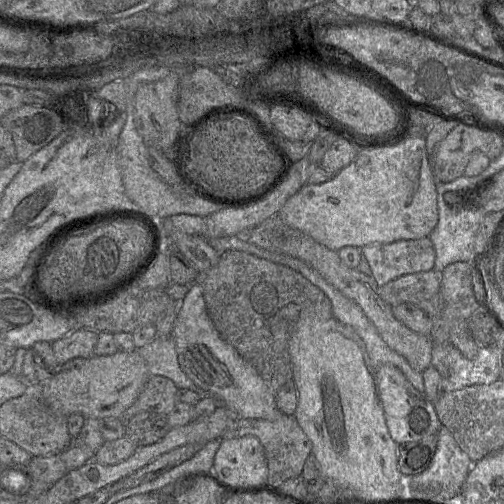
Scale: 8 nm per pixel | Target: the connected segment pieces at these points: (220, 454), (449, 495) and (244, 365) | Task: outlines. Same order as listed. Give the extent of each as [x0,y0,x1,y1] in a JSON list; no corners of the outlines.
[[212,435,271,491],[404,426,473,501],[172,283,281,420]]

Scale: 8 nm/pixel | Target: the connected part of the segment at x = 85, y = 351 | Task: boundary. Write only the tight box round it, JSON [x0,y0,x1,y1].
[51,328,98,365]

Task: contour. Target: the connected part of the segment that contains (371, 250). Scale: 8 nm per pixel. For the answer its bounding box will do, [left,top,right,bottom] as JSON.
[361,237,435,287]

